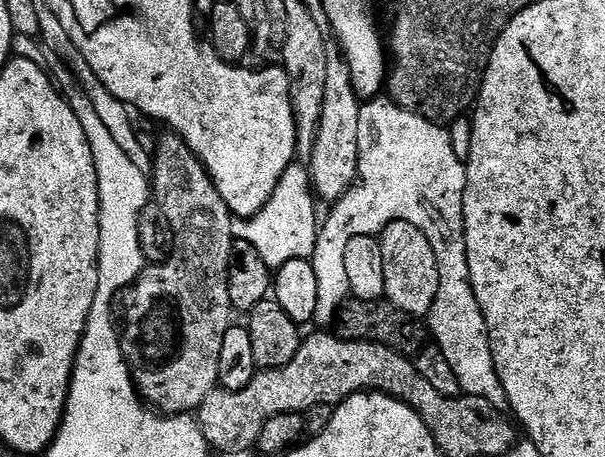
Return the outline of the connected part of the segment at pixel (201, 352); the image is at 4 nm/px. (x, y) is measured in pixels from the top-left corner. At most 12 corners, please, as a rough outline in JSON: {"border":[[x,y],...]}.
{"border":[[177,136],[152,154],[174,251],[120,306],[155,411],[218,386],[236,311],[228,204]]}

